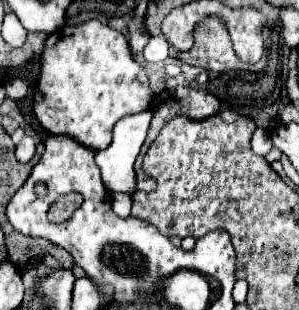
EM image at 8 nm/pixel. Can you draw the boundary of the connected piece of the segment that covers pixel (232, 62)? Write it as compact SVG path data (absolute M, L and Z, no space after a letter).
M216 16L204 18L200 24L196 24L194 46L188 52L176 52L174 48L170 48L170 56L184 64L198 66L208 72L252 68L236 58L232 42L228 38L226 24L222 18L216 18Z

